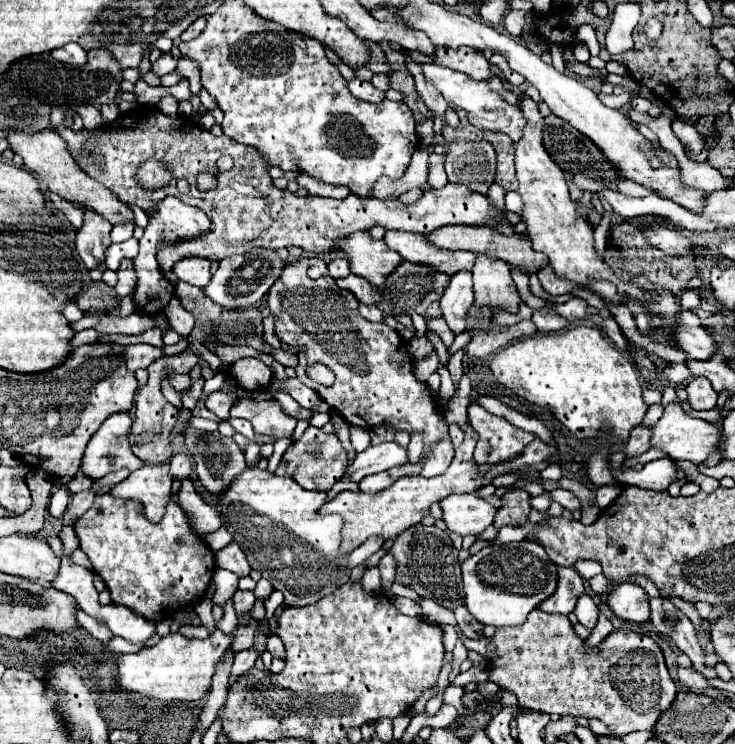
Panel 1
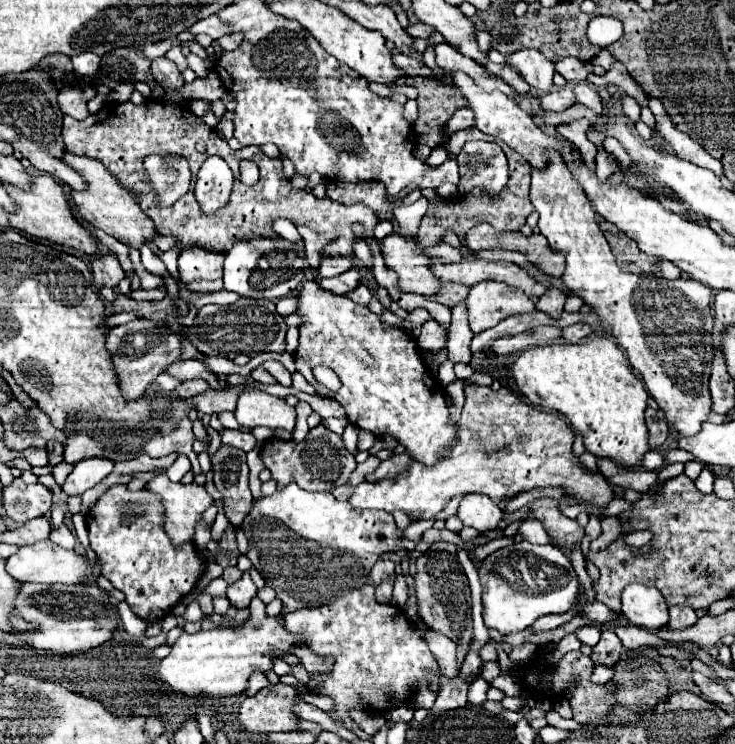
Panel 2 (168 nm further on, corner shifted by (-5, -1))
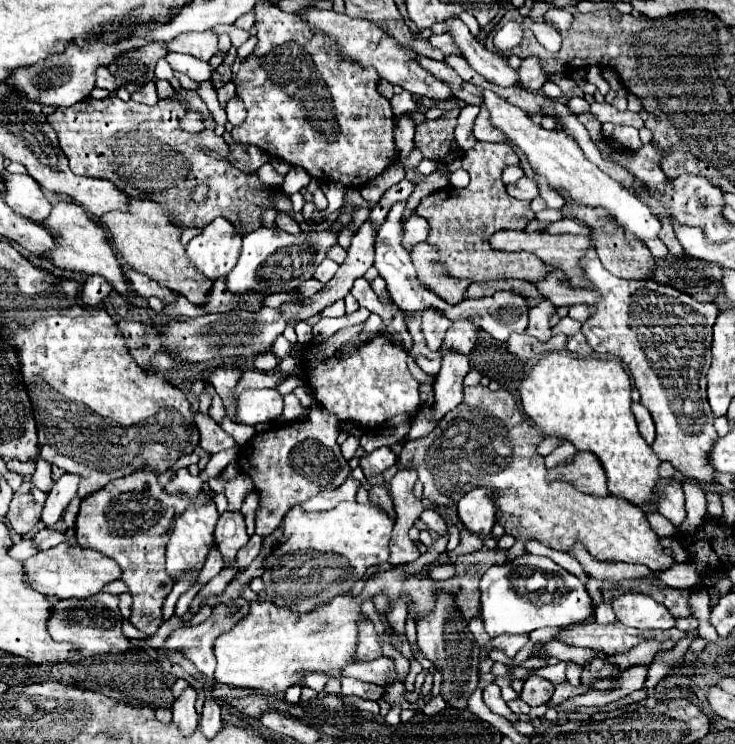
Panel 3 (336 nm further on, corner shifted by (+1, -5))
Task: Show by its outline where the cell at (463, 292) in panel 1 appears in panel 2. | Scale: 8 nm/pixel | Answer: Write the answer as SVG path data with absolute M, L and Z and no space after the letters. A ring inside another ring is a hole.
M465 300L455 304L451 310L453 310L453 320L451 320L449 342L447 342L449 360L451 362L465 362L465 364L469 364L469 360L471 360L469 344L471 344L473 334L471 334L469 322L467 322L467 304L465 304Z

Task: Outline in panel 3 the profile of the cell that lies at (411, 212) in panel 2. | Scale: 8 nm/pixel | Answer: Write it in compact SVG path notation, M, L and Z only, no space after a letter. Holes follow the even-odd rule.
M413 216L405 222L405 226L403 226L403 246L407 246L407 250L411 250L413 246L427 240L427 236L429 236L429 224L423 218Z

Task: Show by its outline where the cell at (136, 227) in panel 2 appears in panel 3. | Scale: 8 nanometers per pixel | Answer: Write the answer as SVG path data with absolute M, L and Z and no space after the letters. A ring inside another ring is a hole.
M129 198L129 212L109 212L101 218L101 222L111 232L115 250L131 268L149 276L159 286L185 296L191 304L201 306L207 302L207 294L211 292L213 282L199 274L199 270L189 262L185 246L179 242L183 228L173 224L173 216L163 206L151 200Z

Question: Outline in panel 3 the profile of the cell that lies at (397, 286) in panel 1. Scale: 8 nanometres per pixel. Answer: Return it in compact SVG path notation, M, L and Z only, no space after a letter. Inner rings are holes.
M311 278L311 280L301 282L301 286L297 286L297 292L299 292L301 296L313 296L313 294L317 294L321 288L323 288L323 284L321 284L319 280Z

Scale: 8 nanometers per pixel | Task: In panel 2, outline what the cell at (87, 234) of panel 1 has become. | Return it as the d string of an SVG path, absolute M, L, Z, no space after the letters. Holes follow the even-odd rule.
M113 252L97 254L91 262L91 270L93 270L93 278L95 278L93 282L99 288L103 288L103 286L115 288L125 278L125 272L123 272L123 268Z

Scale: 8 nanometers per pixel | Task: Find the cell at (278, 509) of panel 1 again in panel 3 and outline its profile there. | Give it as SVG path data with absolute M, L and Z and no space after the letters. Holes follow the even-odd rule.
M341 502L337 508L325 512L303 512L299 506L293 506L283 518L283 530L289 540L275 548L275 552L265 560L267 570L263 574L263 582L267 586L267 600L305 614L339 594L351 592L353 582L361 580L367 568L387 562L393 524L395 522L373 504Z

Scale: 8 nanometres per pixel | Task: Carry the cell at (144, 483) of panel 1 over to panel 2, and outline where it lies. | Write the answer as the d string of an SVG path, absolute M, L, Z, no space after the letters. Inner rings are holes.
M155 476L147 482L145 490L161 496L163 502L163 528L177 544L193 540L197 518L211 506L213 498L205 492L205 486L171 482L167 476Z

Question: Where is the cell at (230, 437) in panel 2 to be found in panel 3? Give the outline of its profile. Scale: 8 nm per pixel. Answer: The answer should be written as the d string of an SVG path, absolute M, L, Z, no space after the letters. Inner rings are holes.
M197 412L195 414L195 424L199 428L201 448L205 452L215 454L215 452L221 452L221 450L227 450L227 448L233 448L235 446L235 440L227 432L223 432L221 426L215 424L211 416Z

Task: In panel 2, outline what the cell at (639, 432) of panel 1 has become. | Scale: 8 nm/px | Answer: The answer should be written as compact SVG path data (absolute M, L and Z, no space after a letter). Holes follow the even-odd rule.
M549 150L547 156L545 168L531 170L529 196L539 212L539 230L549 240L551 250L565 254L567 268L561 276L565 286L593 306L593 312L609 326L607 332L599 334L609 334L617 340L627 352L631 366L643 378L649 394L665 412L653 408L645 410L651 448L657 450L665 444L669 436L667 422L683 436L697 434L711 412L707 388L713 362L711 288L695 280L663 280L653 274L621 272L583 188L573 180L557 150Z

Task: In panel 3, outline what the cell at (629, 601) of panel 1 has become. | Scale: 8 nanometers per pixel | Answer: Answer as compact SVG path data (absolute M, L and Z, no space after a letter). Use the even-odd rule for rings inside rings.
M627 592L613 600L613 610L619 622L641 630L669 630L675 626L675 618L669 610L641 592Z

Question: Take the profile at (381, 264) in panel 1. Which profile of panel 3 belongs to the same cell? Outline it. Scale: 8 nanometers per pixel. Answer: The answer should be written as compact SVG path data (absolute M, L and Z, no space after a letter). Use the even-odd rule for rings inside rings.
M421 242L411 250L411 260L415 264L419 282L431 288L445 302L457 304L465 300L465 292L471 282L445 274L445 268L439 262L439 254L435 246L431 246L429 242Z

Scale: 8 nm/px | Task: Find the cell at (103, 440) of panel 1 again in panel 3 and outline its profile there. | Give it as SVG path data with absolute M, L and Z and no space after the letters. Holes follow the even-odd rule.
M63 474L55 482L51 492L47 494L45 508L41 514L41 520L47 524L47 528L53 528L53 524L61 518L67 504L71 502L71 498L77 494L77 486L79 486L79 478L75 474Z

